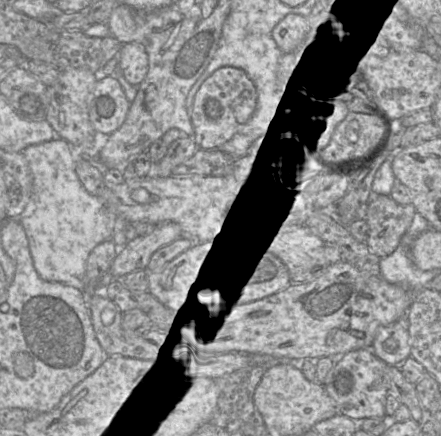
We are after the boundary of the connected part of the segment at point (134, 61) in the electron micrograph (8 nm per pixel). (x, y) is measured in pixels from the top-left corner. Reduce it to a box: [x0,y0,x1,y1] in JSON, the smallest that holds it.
[119,43,149,87]

